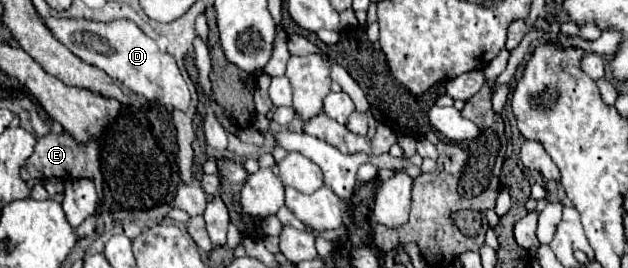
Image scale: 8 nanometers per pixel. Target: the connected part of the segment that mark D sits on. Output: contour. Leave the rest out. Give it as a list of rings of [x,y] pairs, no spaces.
[[[46,17],[42,19],[44,25],[52,31],[52,35],[66,45],[74,55],[78,55],[82,61],[100,67],[110,77],[122,81],[126,87],[136,91],[148,101],[158,101],[166,107],[176,107],[186,111],[190,105],[190,93],[188,87],[180,75],[180,69],[170,53],[162,53],[154,39],[150,39],[146,33],[138,29],[138,25],[130,19],[116,19],[110,23],[98,23],[90,19],[58,19],[58,17]]]

